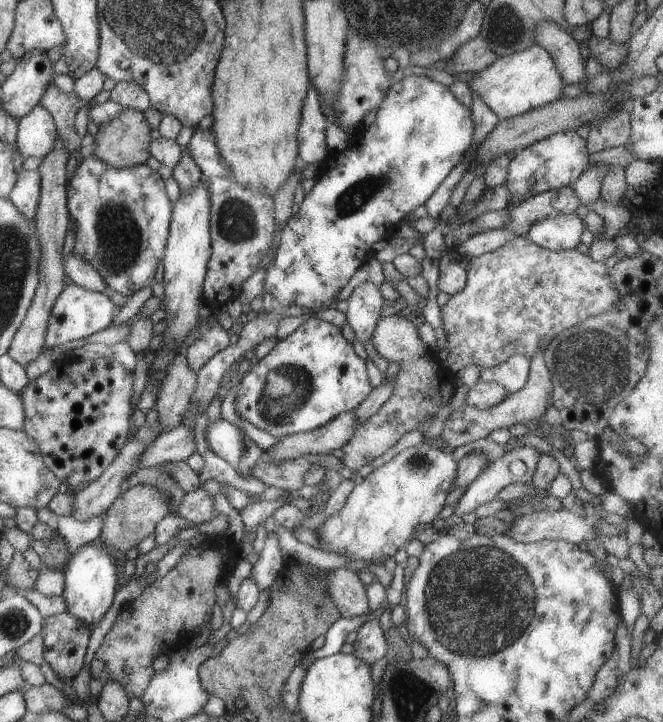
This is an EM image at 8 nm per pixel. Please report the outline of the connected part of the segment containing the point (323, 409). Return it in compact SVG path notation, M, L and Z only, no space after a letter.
M309 317L287 337L277 339L271 350L241 378L233 406L241 420L279 438L315 430L341 412L355 410L371 390L365 360L355 354L349 341L342 336L341 329L319 318Z

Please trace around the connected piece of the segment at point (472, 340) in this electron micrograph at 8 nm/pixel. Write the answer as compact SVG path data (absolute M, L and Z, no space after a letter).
M525 236L513 238L511 242L507 240L495 250L471 257L466 273L465 286L450 295L446 304L439 308L445 346L449 352L441 361L452 375L467 364L476 364L480 369L497 366L513 354L530 361L536 352L544 352L562 330L579 324L588 316L607 312L619 302L619 292L615 290L604 263L595 262L576 250L552 251L540 247Z

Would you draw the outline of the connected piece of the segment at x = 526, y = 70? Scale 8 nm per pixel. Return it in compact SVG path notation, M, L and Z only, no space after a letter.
M535 45L521 52L513 52L511 56L497 58L491 66L473 72L468 85L469 90L475 92L475 96L479 96L483 104L501 120L559 99L566 84L561 82L551 55Z

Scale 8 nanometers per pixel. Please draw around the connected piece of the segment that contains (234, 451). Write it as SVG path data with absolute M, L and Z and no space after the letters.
M223 419L217 422L209 421L205 434L207 434L207 444L215 456L233 466L239 462L243 450L247 448L247 440L243 440L245 433Z

